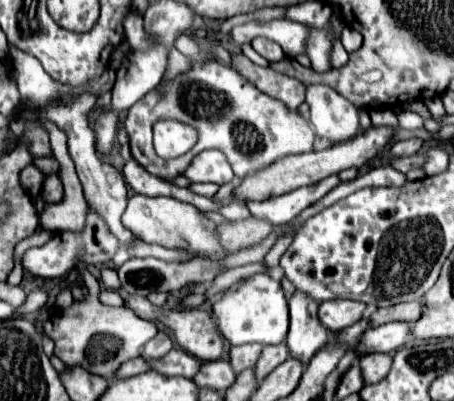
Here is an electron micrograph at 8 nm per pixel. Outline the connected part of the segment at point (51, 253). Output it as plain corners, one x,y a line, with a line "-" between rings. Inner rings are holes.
88,206
86,224
84,224
84,228
80,232
54,232
52,238
44,246
30,248
24,254
24,268
30,270
34,276
60,278
68,270
72,270
78,262
84,262
84,264
108,264
108,262
112,262
118,246
120,246
120,242
108,230
104,218

